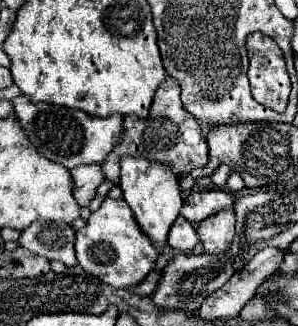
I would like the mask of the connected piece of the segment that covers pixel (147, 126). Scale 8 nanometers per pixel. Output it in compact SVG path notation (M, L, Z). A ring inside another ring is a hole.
M165 77L165 81L159 85L153 105L149 109L147 119L139 119L135 115L127 115L123 121L123 141L109 153L107 161L103 163L105 179L117 183L119 181L119 159L121 155L145 155L151 161L157 163L169 163L177 175L187 175L195 167L203 167L209 161L209 147L207 137L197 123L197 119L187 113L179 99L179 83L173 77Z

